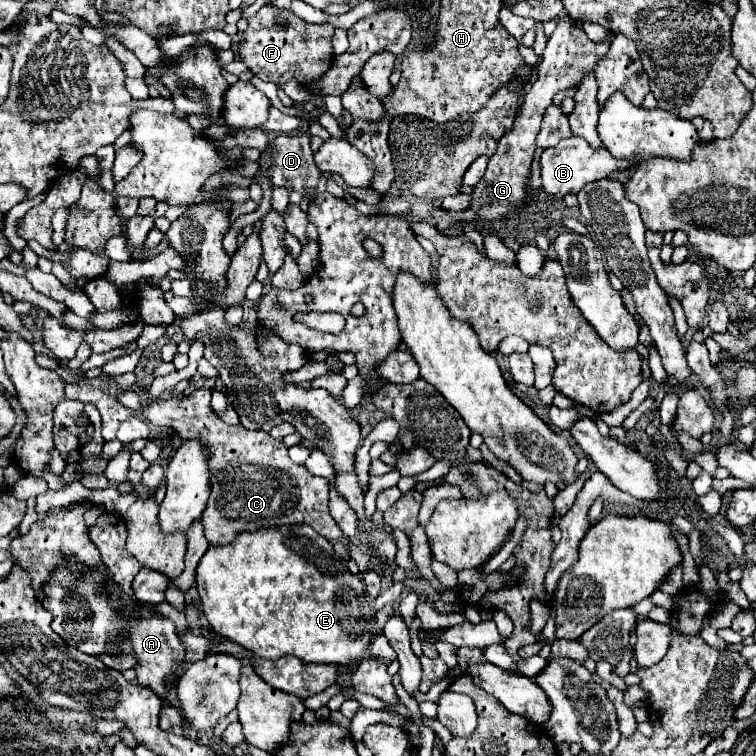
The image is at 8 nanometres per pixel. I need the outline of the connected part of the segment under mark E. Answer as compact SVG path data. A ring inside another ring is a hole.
M291 524L291 526L285 526L285 528L267 528L267 530L257 530L257 532L241 532L235 538L235 542L229 544L229 546L223 546L223 548L213 548L211 546L205 552L205 556L201 558L199 566L197 566L197 590L199 590L199 596L201 596L203 616L211 624L213 632L217 636L233 640L235 644L241 644L243 648L247 648L255 656L261 656L261 658L267 658L267 660L279 660L287 654L293 654L307 664L323 662L323 664L349 666L349 664L357 664L361 658L365 658L365 652L367 652L369 644L375 638L375 598L371 598L367 594L363 578L359 574L353 574L347 568L347 560L341 558L335 552L335 548L329 540L325 540L311 526L305 526L305 524Z

